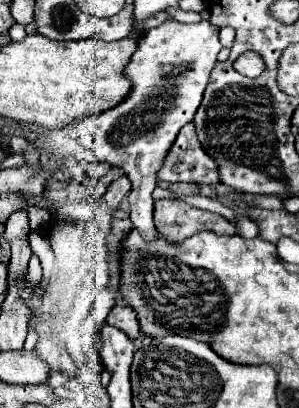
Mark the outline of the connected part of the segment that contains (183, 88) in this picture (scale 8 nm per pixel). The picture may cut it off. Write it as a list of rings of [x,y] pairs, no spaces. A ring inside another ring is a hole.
[[[166,21],[146,31],[140,37],[130,63],[124,67],[124,77],[130,77],[130,97],[100,115],[84,117],[82,121],[74,121],[60,129],[48,129],[34,141],[34,147],[40,151],[46,147],[46,151],[68,155],[76,161],[106,161],[124,169],[132,181],[132,191],[128,195],[130,219],[146,239],[154,239],[158,235],[152,223],[156,171],[160,169],[178,131],[194,119],[220,49],[218,27],[210,21],[188,25]]]

